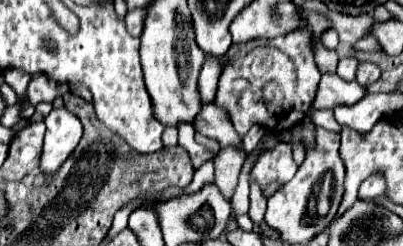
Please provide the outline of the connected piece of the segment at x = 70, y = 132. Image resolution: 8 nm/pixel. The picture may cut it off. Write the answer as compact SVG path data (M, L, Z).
M66 107L52 109L44 121L46 121L46 137L40 167L44 173L54 173L76 149L82 137L82 123Z

